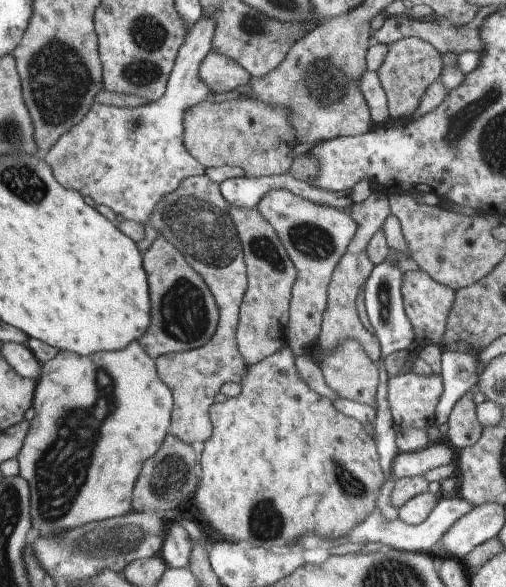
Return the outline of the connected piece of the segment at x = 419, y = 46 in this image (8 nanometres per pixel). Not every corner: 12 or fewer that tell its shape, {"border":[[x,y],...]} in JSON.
{"border":[[403,38],[378,74],[392,119],[409,120],[442,74],[439,51]]}

